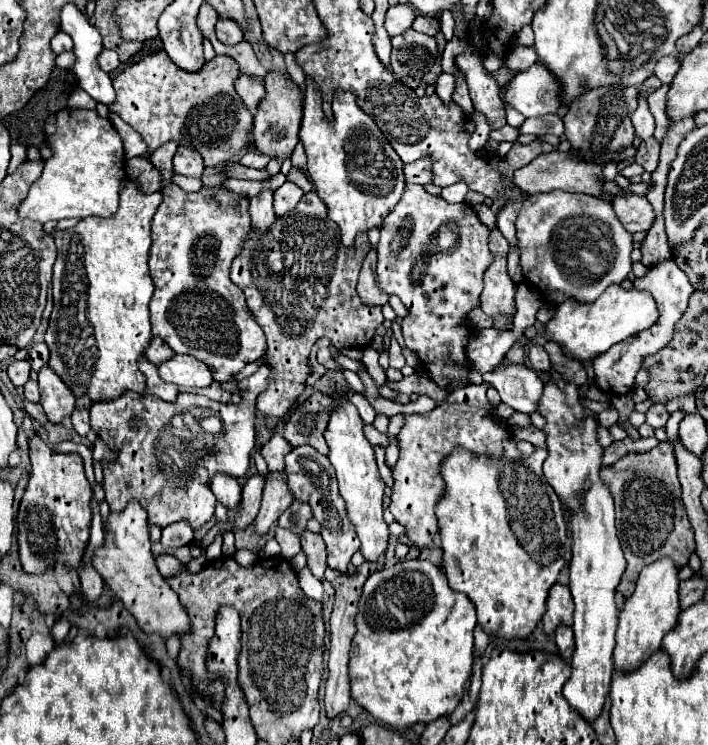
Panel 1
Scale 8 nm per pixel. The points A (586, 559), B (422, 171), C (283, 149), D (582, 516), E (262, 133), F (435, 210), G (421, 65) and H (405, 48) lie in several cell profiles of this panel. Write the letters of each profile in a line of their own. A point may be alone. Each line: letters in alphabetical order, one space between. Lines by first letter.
A D
B
C E
F
G H

